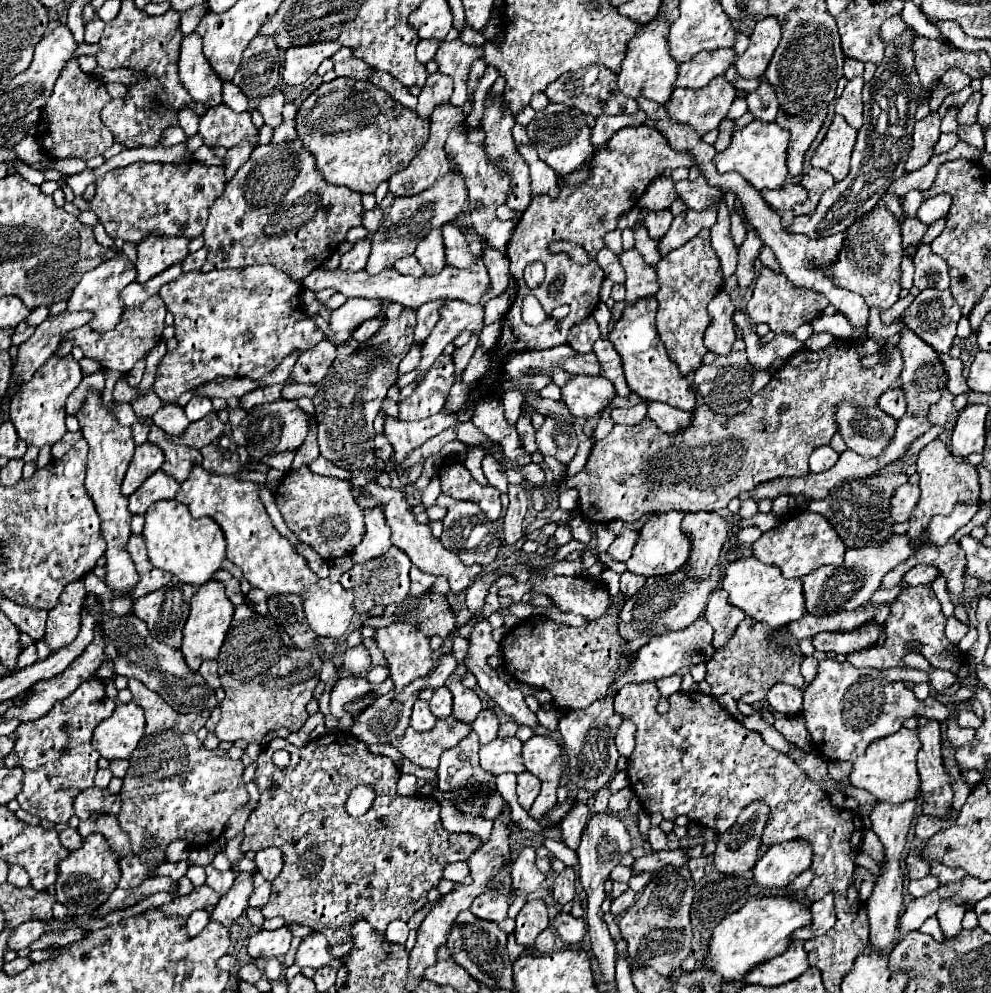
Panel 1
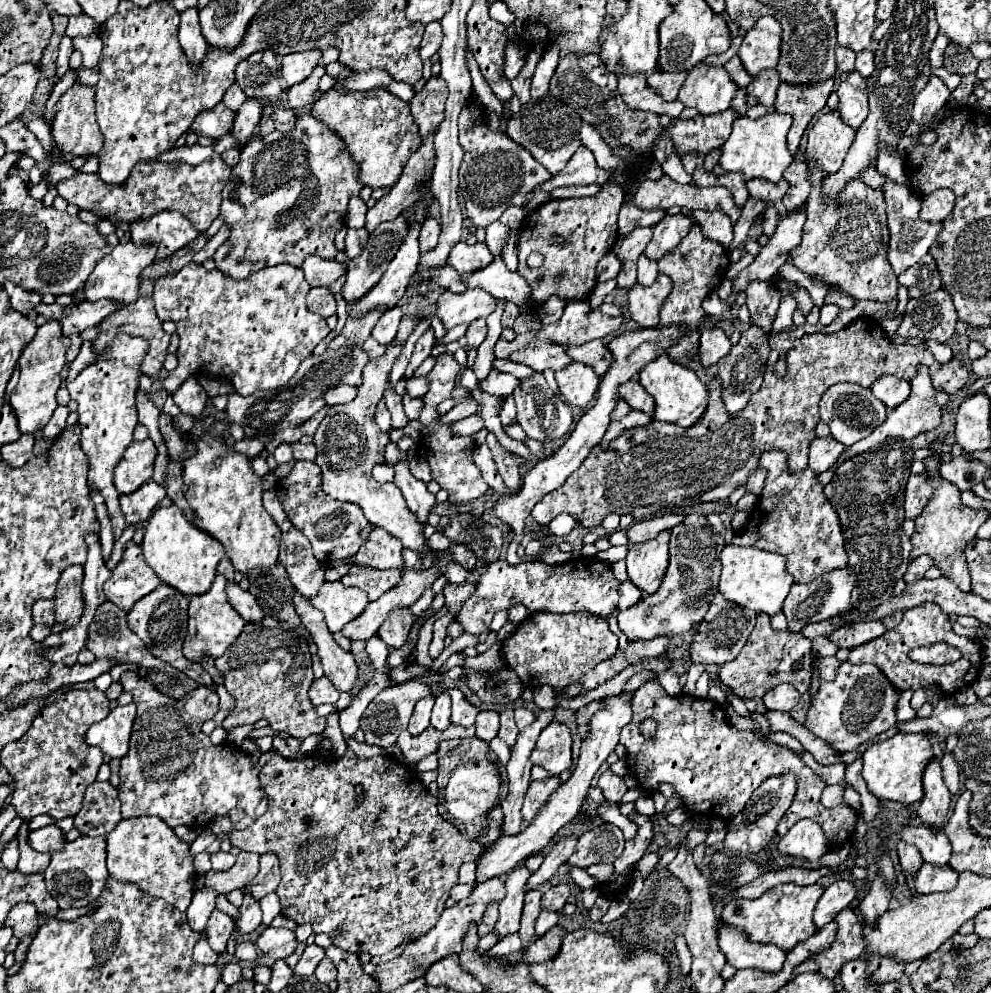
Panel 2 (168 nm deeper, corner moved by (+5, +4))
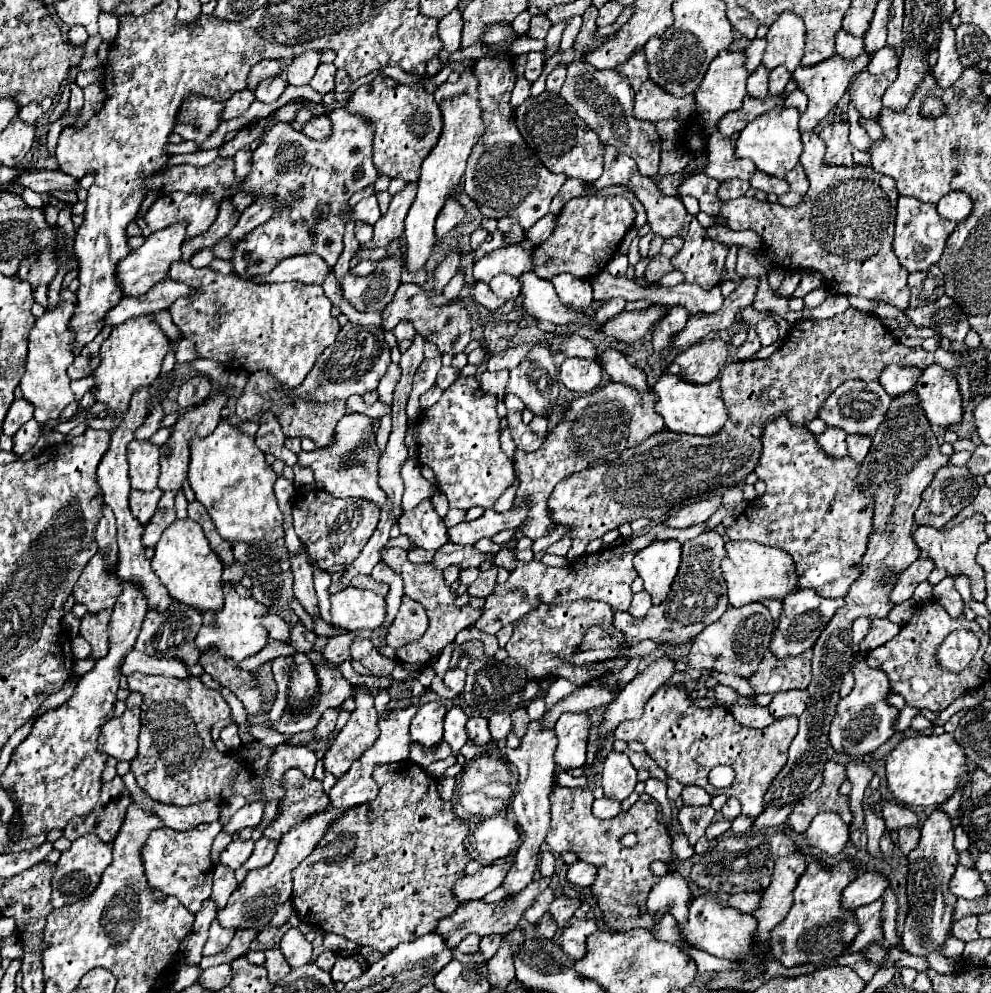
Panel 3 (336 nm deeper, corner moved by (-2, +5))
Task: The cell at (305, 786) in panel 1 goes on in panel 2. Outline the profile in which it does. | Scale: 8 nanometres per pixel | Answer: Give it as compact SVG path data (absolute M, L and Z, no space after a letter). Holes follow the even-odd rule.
M274 753L270 757L270 761L260 769L260 785L262 791L268 795L268 811L258 817L248 829L244 831L230 831L228 835L221 839L230 839L230 843L234 847L238 847L240 851L258 851L258 853L276 853L278 861L280 861L280 871L282 871L282 881L276 889L276 895L280 897L280 905L282 905L282 915L300 923L312 923L314 933L326 933L332 943L342 949L342 951L350 951L350 953L370 953L370 955L384 955L390 953L394 947L398 947L402 941L406 941L408 937L418 937L424 935L426 931L430 931L434 927L434 923L438 921L440 913L444 911L444 901L450 897L450 889L458 883L456 875L462 863L466 861L476 861L482 855L482 845L476 839L466 839L454 825L450 825L448 821L444 821L436 809L436 797L432 797L428 793L428 789L422 785L420 777L416 773L410 773L408 767L404 767L400 763L400 771L396 769L396 765L392 763L392 759L388 757L372 757L372 759L356 759L352 753L342 755L342 757L334 757L332 753L312 753L306 755L302 759L286 759L280 753ZM356 785L364 785L366 789L366 799L360 805L360 811L354 807L354 787Z

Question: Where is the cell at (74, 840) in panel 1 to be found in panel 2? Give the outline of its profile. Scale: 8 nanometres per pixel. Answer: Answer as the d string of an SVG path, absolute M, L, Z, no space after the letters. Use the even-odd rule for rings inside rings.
M46 825L46 827L40 827L36 831L30 831L28 843L36 851L52 853L52 851L62 851L68 841L64 839L64 831L62 829L58 829L56 825Z

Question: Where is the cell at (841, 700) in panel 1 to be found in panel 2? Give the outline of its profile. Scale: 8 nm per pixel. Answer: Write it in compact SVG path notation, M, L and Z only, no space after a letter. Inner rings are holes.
M844 661L836 671L834 681L822 681L818 693L814 699L810 699L806 727L838 753L856 751L862 743L872 741L896 725L898 697L900 691L892 687L892 683L876 665L852 665Z

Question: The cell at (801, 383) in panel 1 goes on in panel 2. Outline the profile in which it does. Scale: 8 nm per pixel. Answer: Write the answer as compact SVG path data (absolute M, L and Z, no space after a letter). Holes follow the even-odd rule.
M860 317L852 321L848 327L830 335L824 333L804 335L796 339L794 347L786 353L786 375L776 377L774 369L768 369L762 387L750 397L748 405L740 413L736 415L726 413L720 397L720 385L714 379L708 387L706 411L692 427L678 427L674 423L662 423L654 419L646 427L634 427L630 431L624 431L604 451L600 445L596 445L560 489L548 493L542 501L536 503L536 507L532 509L532 517L540 525L548 525L556 515L570 513L572 517L580 519L584 527L596 527L602 523L602 519L608 513L618 513L618 515L630 513L636 519L646 519L654 513L670 513L700 503L726 501L734 489L738 489L748 481L748 475L758 467L760 455L772 449L786 453L786 465L790 473L800 473L808 467L808 447L816 439L814 429L820 423L818 401L828 387L832 387L834 383L858 383L860 387L868 389L882 375L894 375L898 379L908 381L914 377L918 365L928 365L932 383L950 395L966 387L968 369L964 367L962 361L952 359L950 363L940 365L926 347L896 345L886 337L880 323L874 321L872 317Z

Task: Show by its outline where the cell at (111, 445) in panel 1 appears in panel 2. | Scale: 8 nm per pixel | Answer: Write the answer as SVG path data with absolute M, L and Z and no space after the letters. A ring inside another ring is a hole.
M118 335L118 339L114 343L110 343L110 347L106 351L102 351L102 355L94 361L94 365L80 371L78 377L74 381L68 381L68 385L66 385L68 391L70 391L70 399L78 403L76 413L78 413L78 425L82 429L80 447L88 457L88 485L98 489L98 493L104 497L116 539L126 529L126 519L124 519L124 513L122 513L120 503L118 503L118 491L114 487L114 469L120 463L126 447L132 443L132 431L138 423L134 393L138 389L138 375L140 375L138 363L142 361L142 355L146 355L146 341L144 339L138 339L138 337L132 337L132 335Z

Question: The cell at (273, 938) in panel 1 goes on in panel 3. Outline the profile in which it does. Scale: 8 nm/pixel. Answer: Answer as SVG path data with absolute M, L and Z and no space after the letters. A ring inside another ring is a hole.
M289 928L285 932L285 936L281 938L279 950L283 952L283 956L287 958L287 962L293 968L305 966L311 962L311 954L313 954L313 946L305 940L305 936L301 934L299 928Z

